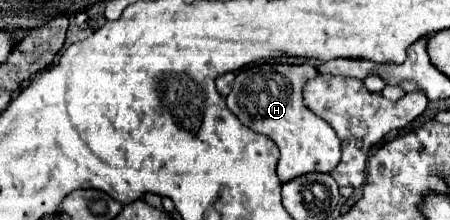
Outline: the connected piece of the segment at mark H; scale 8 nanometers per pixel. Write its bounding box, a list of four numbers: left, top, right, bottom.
[226,64,340,182]

